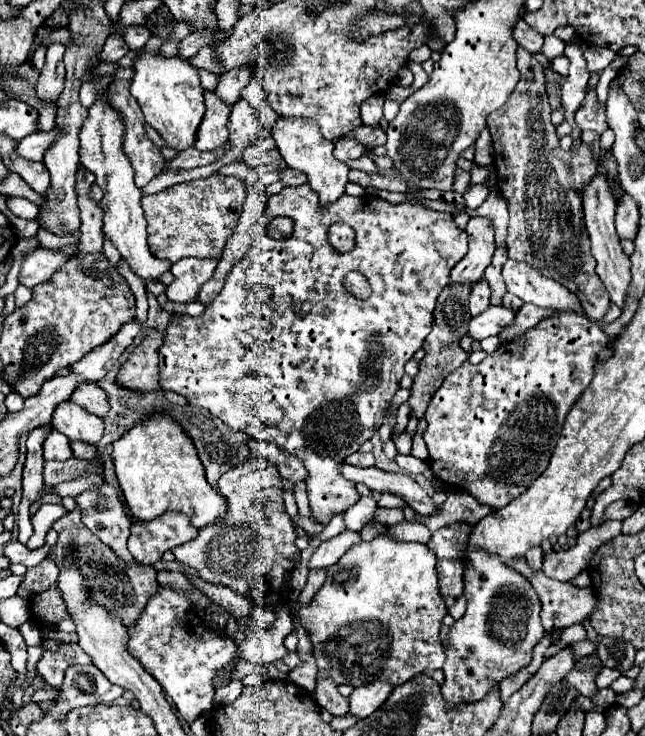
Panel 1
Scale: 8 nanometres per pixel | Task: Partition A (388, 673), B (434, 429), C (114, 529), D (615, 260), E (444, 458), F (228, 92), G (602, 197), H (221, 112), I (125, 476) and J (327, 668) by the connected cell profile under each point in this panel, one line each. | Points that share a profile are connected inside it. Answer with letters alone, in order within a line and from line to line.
A J
B E
C
D G
F
H
I

